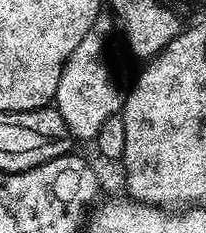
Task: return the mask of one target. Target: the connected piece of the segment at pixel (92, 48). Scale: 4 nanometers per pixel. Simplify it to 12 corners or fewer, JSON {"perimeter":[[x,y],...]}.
{"perimeter":[[102,28],[77,43],[53,102],[76,142],[122,110]]}

